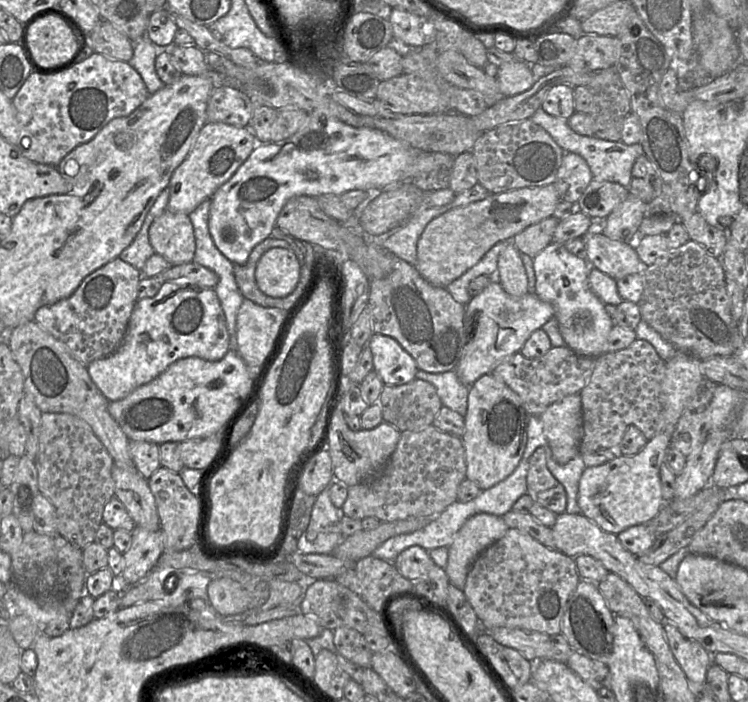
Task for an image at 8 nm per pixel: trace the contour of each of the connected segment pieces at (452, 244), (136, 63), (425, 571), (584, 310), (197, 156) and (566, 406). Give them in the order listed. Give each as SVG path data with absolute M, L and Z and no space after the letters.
M553 184L489 194L485 199L457 207L434 218L417 242L416 269L434 286L446 288L476 265L498 242L512 238L530 225L555 214L560 198Z
M148 38L134 40L134 53L128 62L141 76L150 94L163 88L165 84L155 70L155 60L158 53L166 48L157 47Z
M411 546L402 551L393 564L402 576L411 581L432 578L433 567L437 566L429 551L419 546Z
M552 242L533 258L533 268L535 287L532 292L553 306L565 346L586 357L596 358L605 353L608 334L615 323L589 286L591 266L587 260L569 252L564 244Z
M206 122L184 161L173 171L168 187L168 208L172 212L189 214L227 182L249 157L258 141L244 127L221 122Z
M579 393L551 404L540 418L555 461L566 464L580 455L582 404Z

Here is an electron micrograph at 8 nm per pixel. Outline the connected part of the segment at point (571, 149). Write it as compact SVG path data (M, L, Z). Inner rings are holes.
M541 107L536 110L530 119L545 129L566 153L575 153L582 156L591 170L593 180L615 182L629 187L632 167L636 159L643 155L643 148L640 143L626 145L622 141L609 141L594 136L580 135L569 127L567 119L552 116Z

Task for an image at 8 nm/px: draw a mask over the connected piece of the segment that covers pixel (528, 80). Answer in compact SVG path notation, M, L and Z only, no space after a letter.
M519 59L500 65L495 78L505 97L522 93L535 83L530 65Z

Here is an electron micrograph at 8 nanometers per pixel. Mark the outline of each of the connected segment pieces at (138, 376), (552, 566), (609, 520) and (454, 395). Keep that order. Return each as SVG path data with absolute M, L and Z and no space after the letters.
M164 281L155 296L136 302L119 348L107 357L92 361L86 368L97 388L109 402L113 402L125 398L138 387L153 381L179 359L199 357L208 361L219 361L230 349L231 337L214 288Z
M509 528L475 559L462 591L483 629L512 627L557 635L567 602L580 580L572 557Z
M659 433L639 453L617 456L600 466L586 467L579 481L577 504L584 515L603 531L619 534L628 527L653 520L667 503L662 495L660 468L672 433Z
M419 370L416 373L416 379L432 384L444 407L459 413L463 417L466 415L469 387L461 382L456 370L438 374Z

